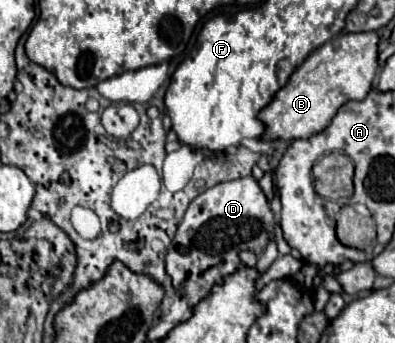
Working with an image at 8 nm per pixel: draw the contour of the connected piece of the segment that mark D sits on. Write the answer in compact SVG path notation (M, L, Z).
M255 177L217 183L203 191L191 201L167 251L167 275L175 291L187 299L189 307L195 307L203 297L211 295L213 285L221 285L223 277L243 267L239 251L251 251L255 255L265 251L267 243L275 239L275 225L275 213Z

